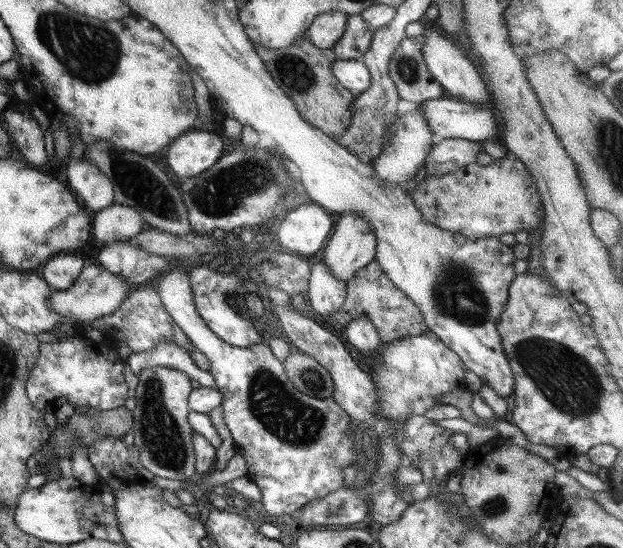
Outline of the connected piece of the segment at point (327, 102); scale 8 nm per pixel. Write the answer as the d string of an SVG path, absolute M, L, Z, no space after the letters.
M307 35L297 38L295 43L285 48L269 50L263 45L254 47L277 85L295 103L303 119L338 142L338 138L351 126L356 96L331 73L331 64L337 59L334 50L316 47Z

